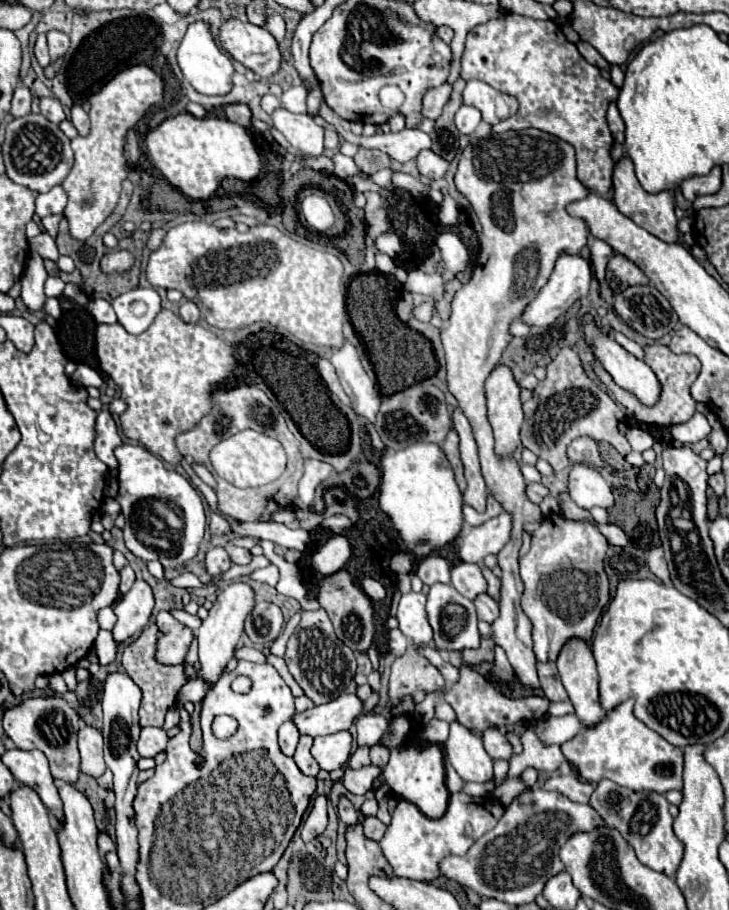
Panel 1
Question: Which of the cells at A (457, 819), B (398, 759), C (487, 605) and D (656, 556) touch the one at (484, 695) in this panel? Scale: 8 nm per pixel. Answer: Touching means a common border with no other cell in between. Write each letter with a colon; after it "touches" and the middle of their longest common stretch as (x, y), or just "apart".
A: apart
B: apart
C: apart
D: apart

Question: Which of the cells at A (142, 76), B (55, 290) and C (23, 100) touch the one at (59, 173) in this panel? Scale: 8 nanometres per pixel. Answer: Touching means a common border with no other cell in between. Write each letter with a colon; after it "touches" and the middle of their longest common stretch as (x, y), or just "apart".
A: touches (72, 163)
B: apart
C: touches (21, 116)

